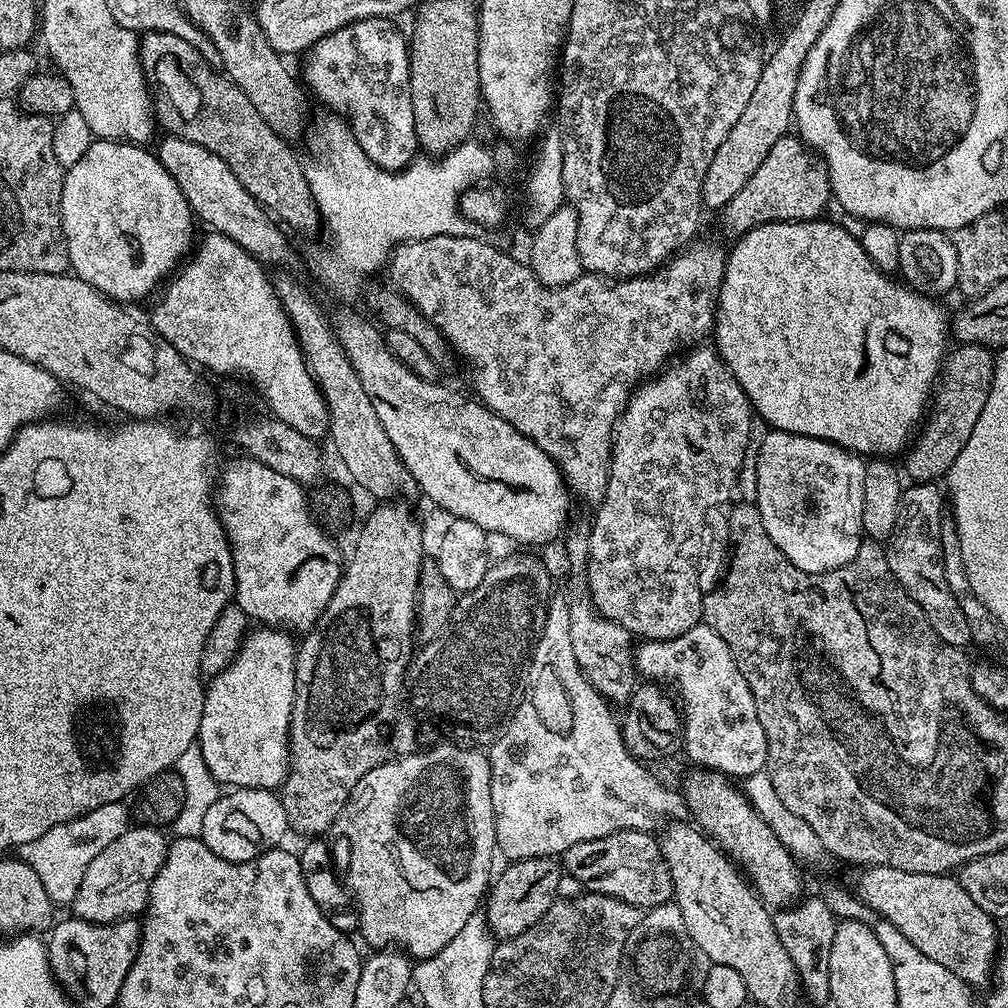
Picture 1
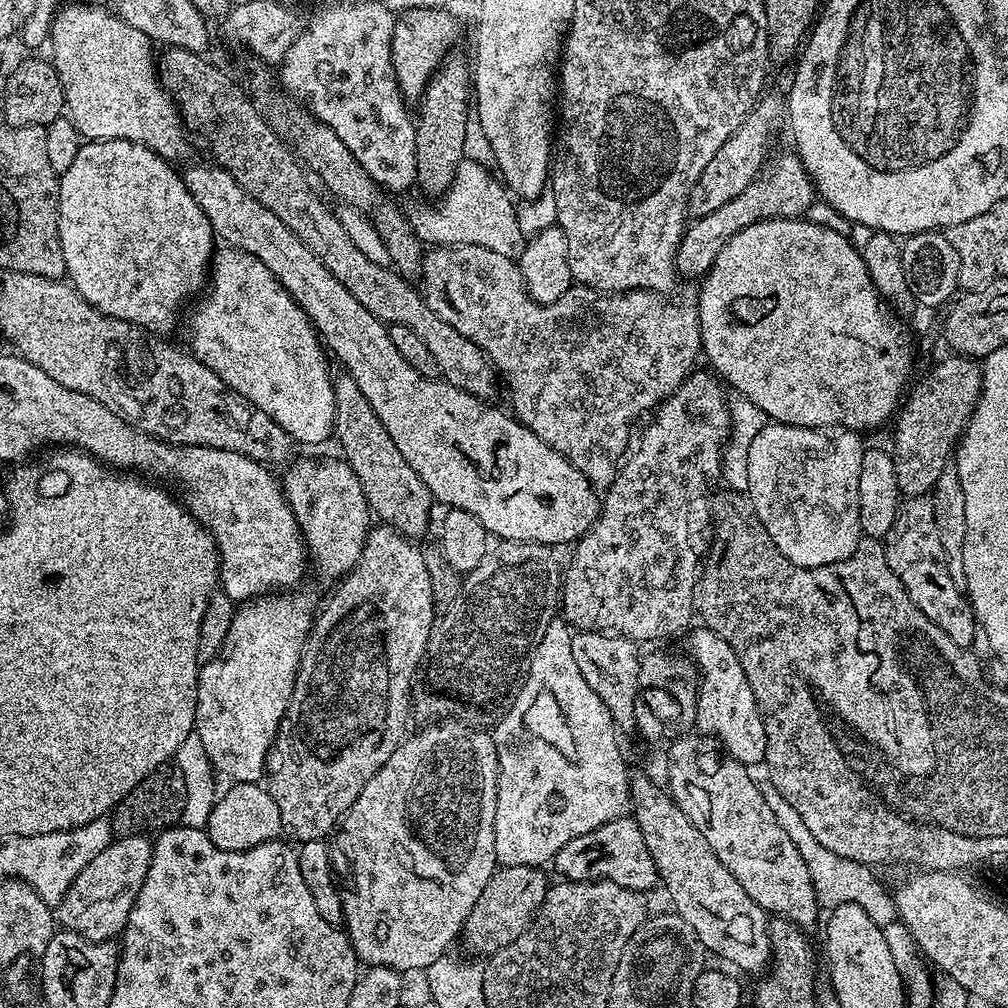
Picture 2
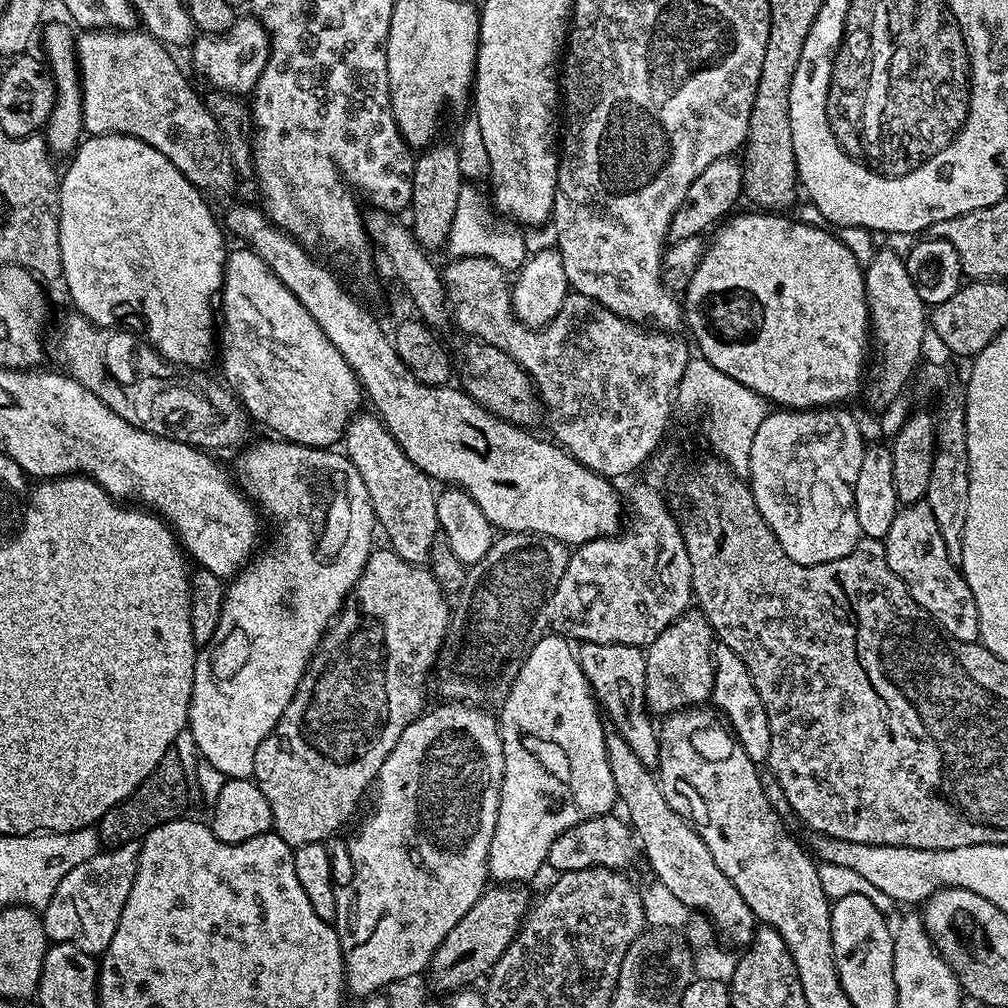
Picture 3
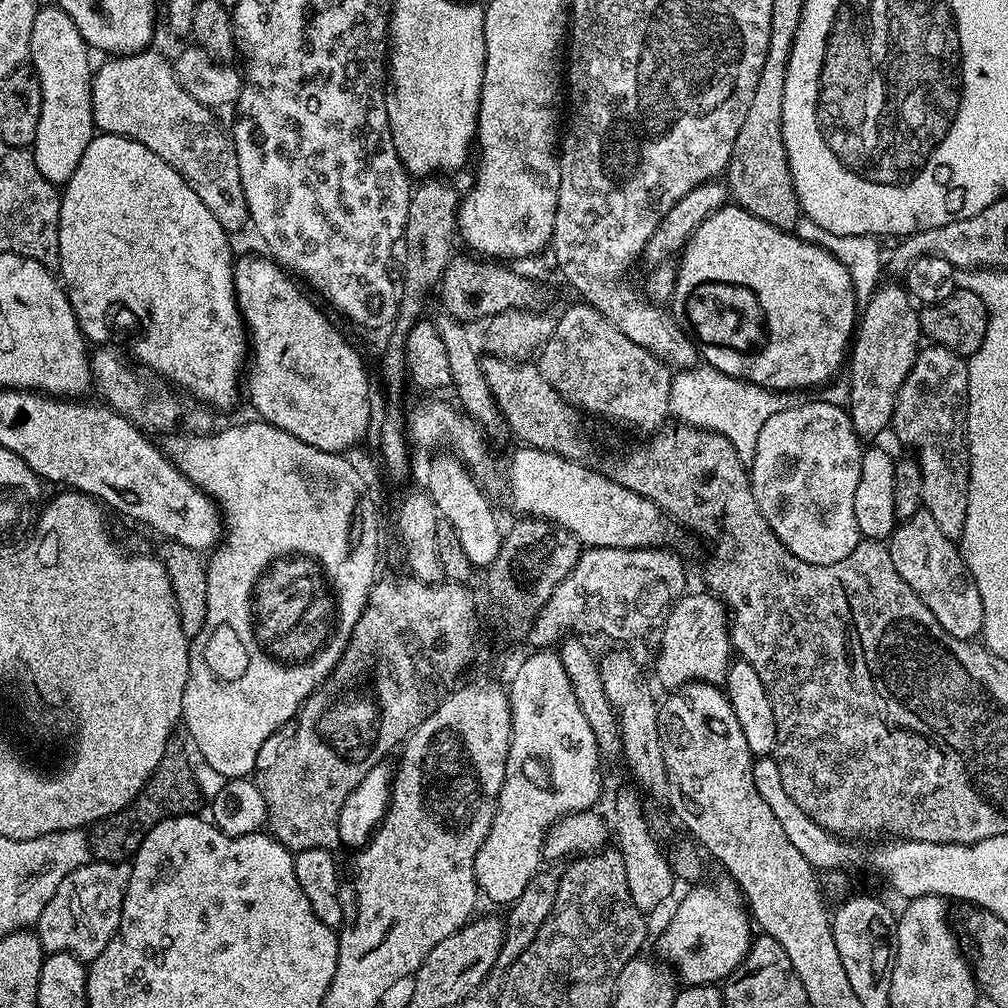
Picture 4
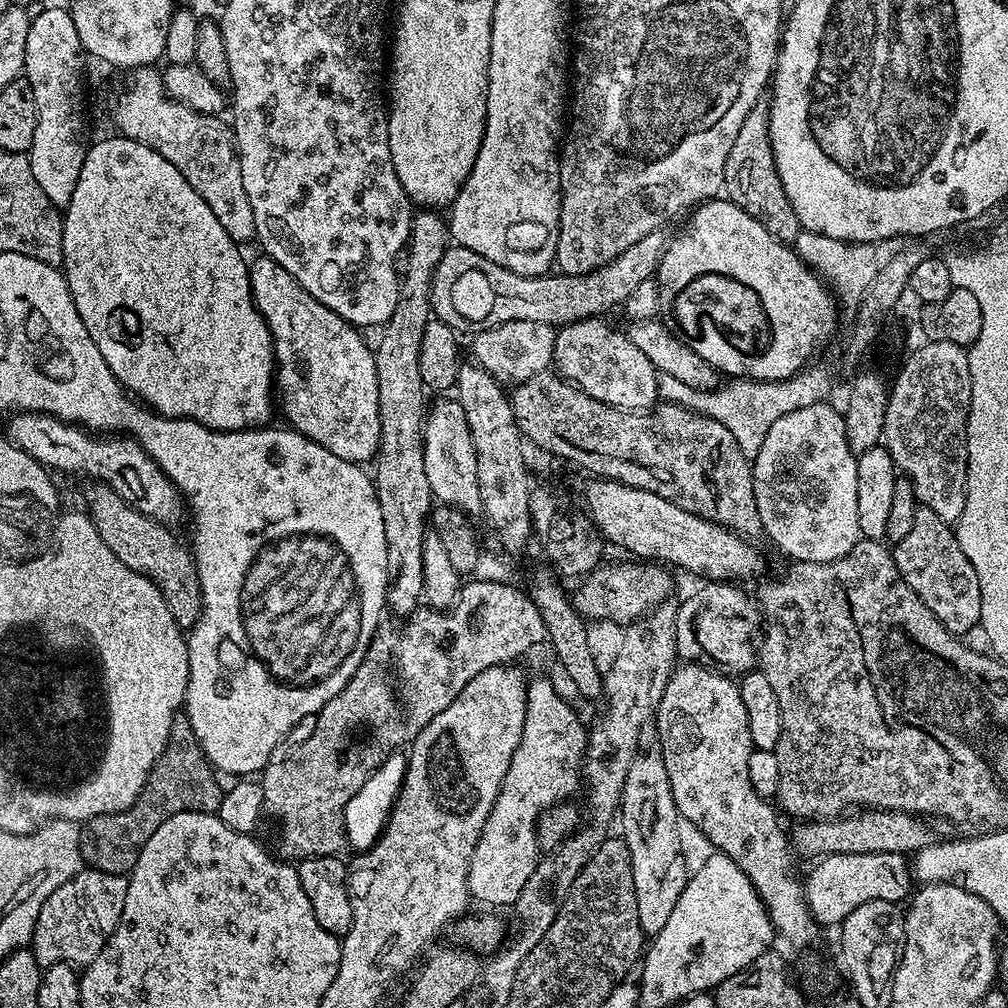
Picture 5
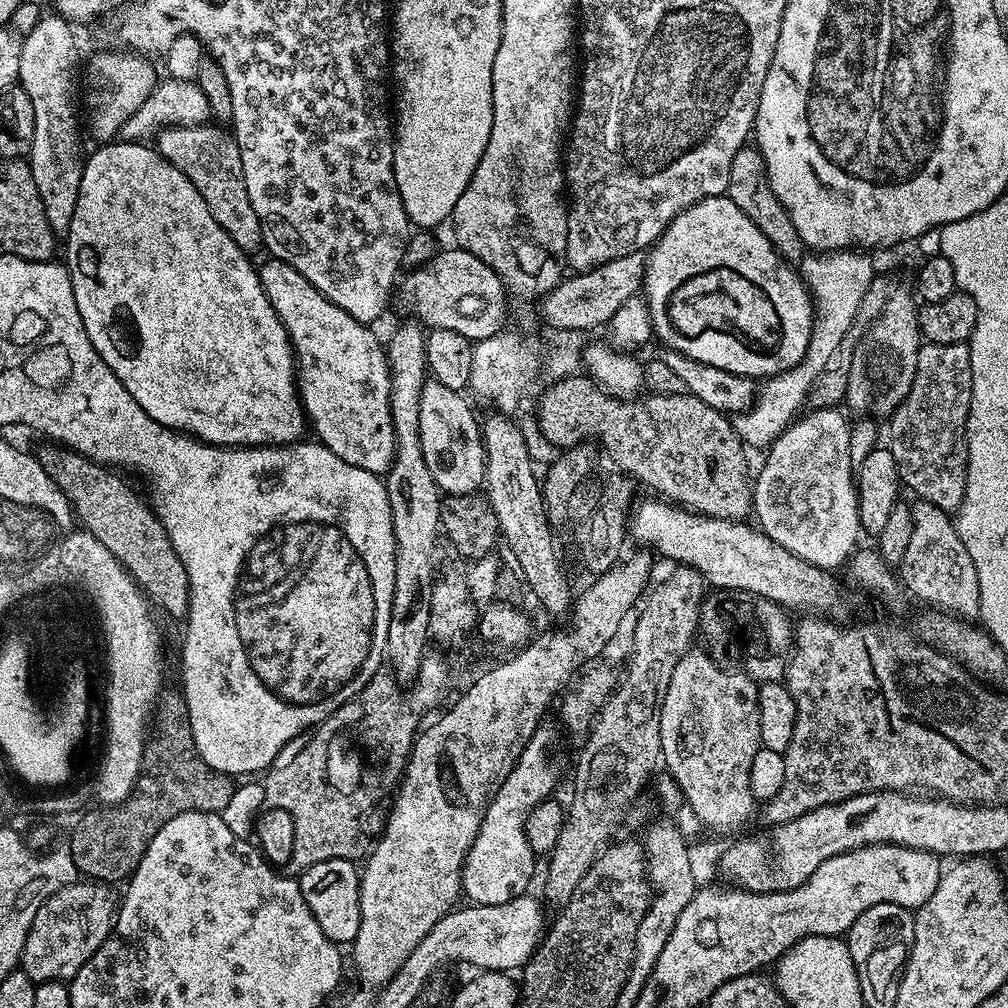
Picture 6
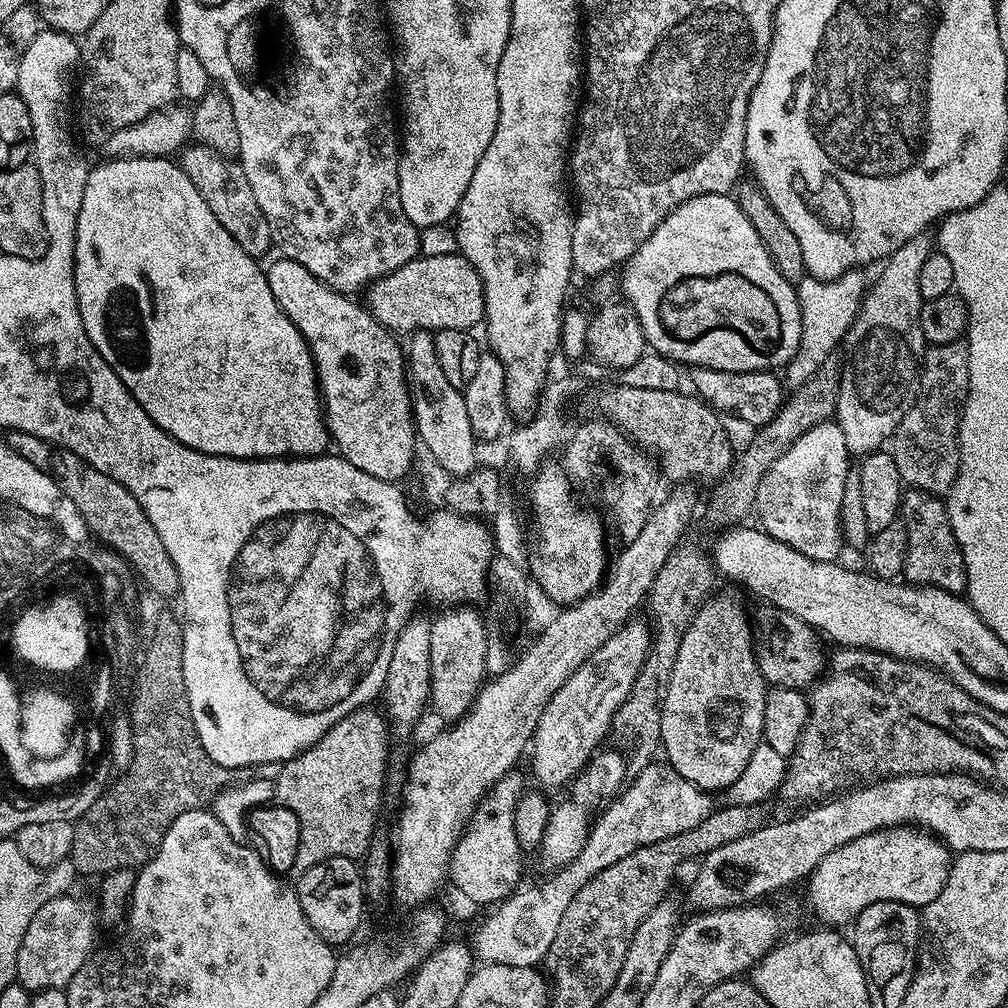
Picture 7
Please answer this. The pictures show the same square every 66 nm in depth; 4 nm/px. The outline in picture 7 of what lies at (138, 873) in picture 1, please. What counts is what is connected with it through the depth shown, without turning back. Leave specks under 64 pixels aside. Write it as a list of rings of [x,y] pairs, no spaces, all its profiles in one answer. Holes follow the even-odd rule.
[[[65,894],[50,898],[50,902],[46,902],[46,906],[41,906],[38,914],[34,914],[30,926],[26,926],[26,934],[22,934],[22,946],[18,946],[15,983],[21,984],[30,993],[35,994],[51,988],[67,989],[74,974],[82,970],[82,966],[97,947],[96,916],[88,912],[87,906],[78,897],[72,895]]]

